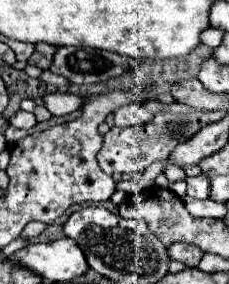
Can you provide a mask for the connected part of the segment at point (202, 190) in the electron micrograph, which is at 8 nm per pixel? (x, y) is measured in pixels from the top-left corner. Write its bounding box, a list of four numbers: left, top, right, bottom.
[187,175,209,199]

